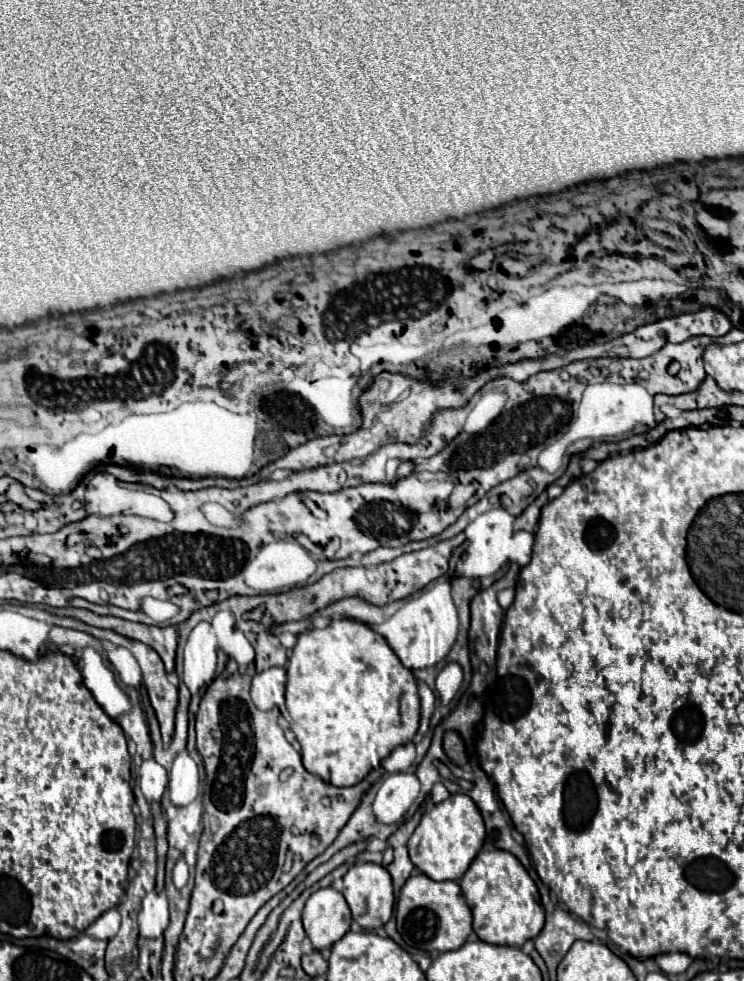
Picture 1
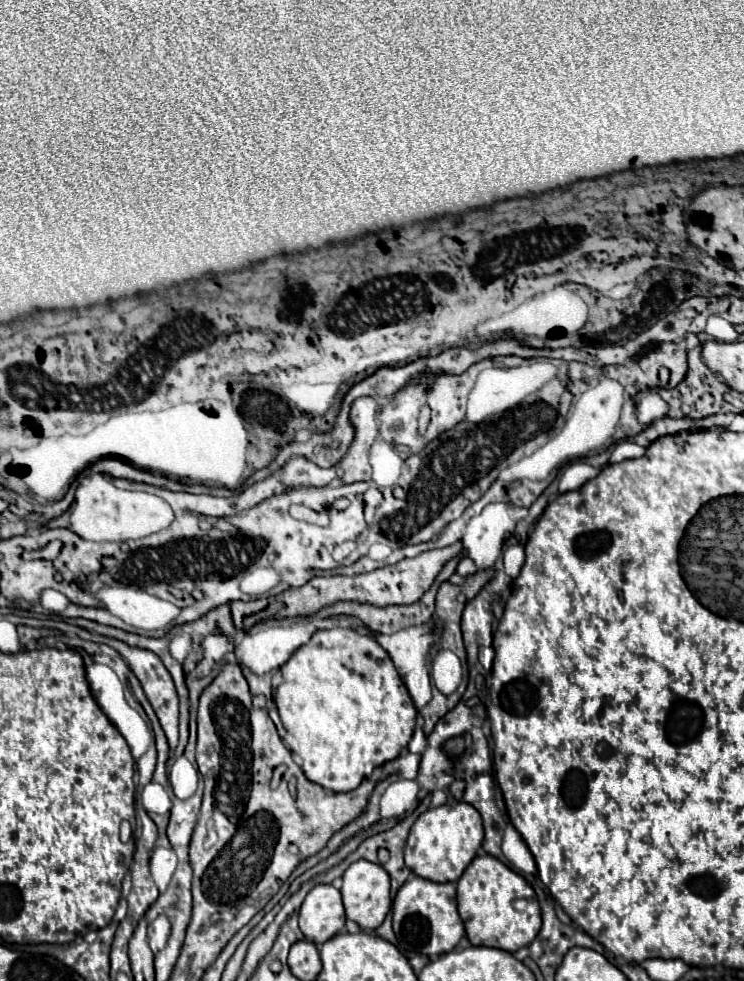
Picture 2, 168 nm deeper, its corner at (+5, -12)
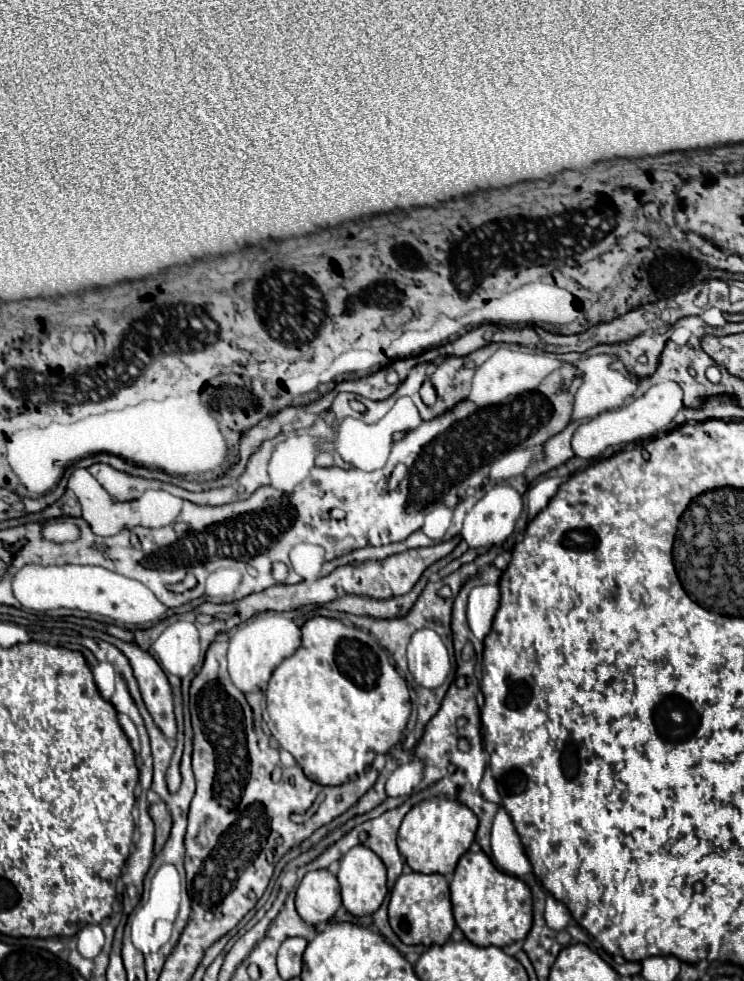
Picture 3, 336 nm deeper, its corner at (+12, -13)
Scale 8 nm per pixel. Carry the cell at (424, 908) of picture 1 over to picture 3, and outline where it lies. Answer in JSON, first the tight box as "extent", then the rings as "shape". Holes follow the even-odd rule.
{"extent":[388,872,456,946],"shape":[[[418,872],[402,874],[390,892],[388,920],[394,934],[404,944],[410,944],[410,946],[446,944],[456,926],[452,916],[448,880],[442,874],[418,874]]]}

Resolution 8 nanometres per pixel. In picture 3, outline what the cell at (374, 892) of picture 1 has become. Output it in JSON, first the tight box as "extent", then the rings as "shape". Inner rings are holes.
{"extent":[338,846,388,918],"shape":[[[354,846],[340,860],[338,882],[340,882],[340,890],[342,890],[342,904],[344,904],[344,908],[356,918],[374,914],[380,908],[380,904],[384,902],[386,894],[388,894],[386,868],[384,868],[382,860],[374,852],[370,852],[368,848],[362,848],[362,846]]]}

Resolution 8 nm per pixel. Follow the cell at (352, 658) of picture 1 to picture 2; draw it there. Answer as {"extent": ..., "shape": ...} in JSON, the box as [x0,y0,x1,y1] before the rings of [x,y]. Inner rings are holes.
{"extent":[275,627,417,793],"shape":[[[351,627],[317,631],[311,641],[297,649],[281,667],[281,677],[281,685],[275,689],[275,705],[283,727],[293,737],[289,749],[301,757],[307,779],[329,791],[345,793],[355,789],[377,765],[395,759],[413,735],[417,707],[391,657],[373,635],[361,635]]]}

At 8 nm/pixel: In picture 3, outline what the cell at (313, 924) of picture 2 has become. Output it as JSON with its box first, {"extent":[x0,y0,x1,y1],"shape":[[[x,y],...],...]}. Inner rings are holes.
{"extent":[296,870,340,924],"shape":[[[318,870],[304,876],[296,890],[296,912],[306,924],[328,924],[340,906],[340,886],[334,874]]]}

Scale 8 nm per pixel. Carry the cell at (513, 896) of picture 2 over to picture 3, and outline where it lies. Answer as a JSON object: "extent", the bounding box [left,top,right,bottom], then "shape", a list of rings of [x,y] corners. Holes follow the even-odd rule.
{"extent":[450,852,532,946],"shape":[[[466,852],[450,878],[456,926],[474,946],[508,946],[524,940],[532,928],[532,894],[516,876],[498,870],[484,852]]]}

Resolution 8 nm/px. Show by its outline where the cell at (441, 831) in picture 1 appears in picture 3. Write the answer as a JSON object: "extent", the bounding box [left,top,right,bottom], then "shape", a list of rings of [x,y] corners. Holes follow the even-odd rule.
{"extent":[398,798,478,876],"shape":[[[430,798],[416,804],[402,820],[398,832],[398,850],[414,872],[450,876],[460,856],[474,842],[478,818],[462,802],[448,798]]]}

